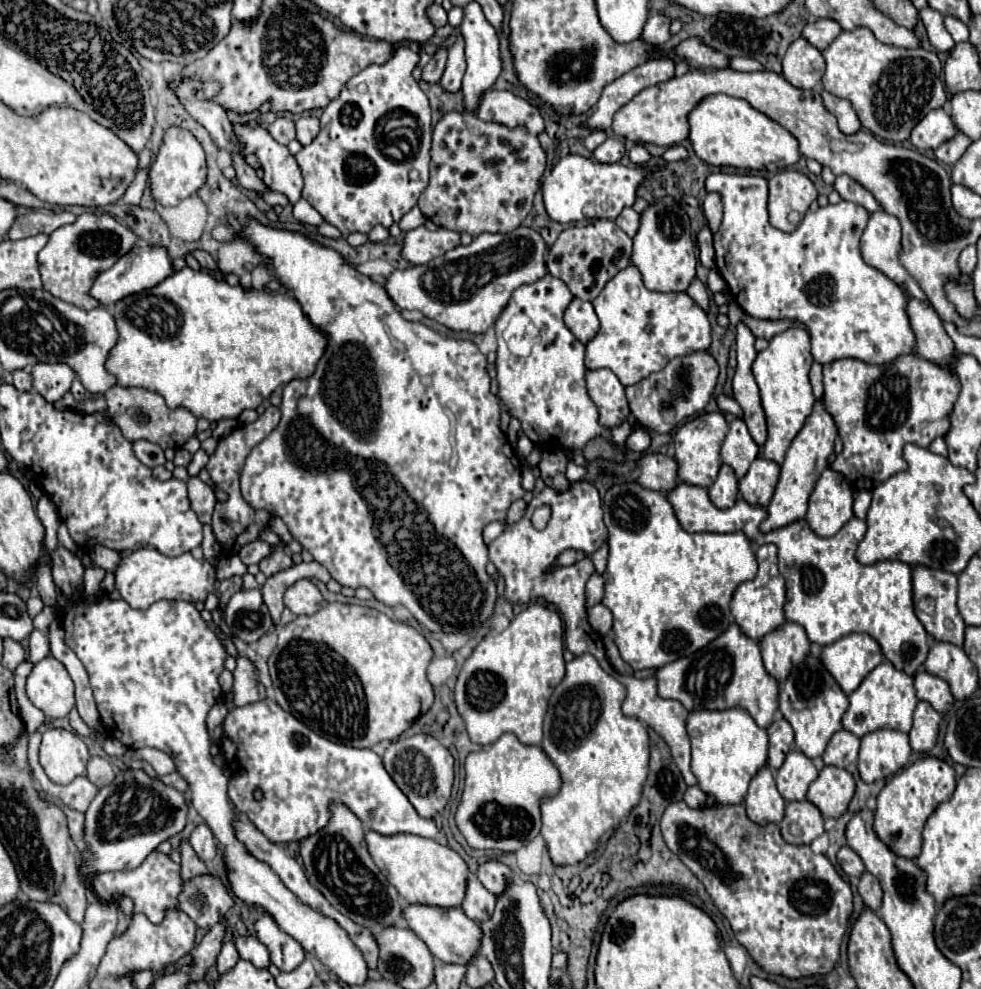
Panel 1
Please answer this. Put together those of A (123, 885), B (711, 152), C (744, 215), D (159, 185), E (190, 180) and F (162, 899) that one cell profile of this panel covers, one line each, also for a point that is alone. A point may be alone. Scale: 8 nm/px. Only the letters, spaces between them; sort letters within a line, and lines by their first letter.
A F
B
C
D E

